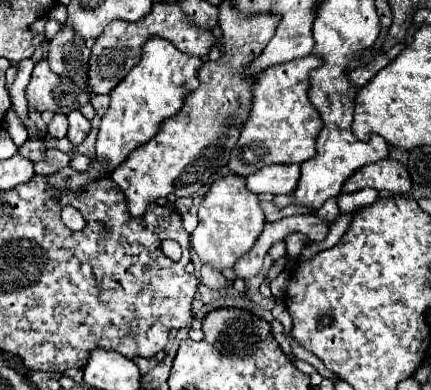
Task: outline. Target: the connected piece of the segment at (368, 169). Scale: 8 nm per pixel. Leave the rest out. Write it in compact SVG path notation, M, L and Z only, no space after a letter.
M383 158L379 162L367 164L359 168L353 176L349 176L343 184L343 192L357 192L363 188L375 188L379 192L391 192L391 194L407 194L413 186L409 172L405 166L397 160Z

